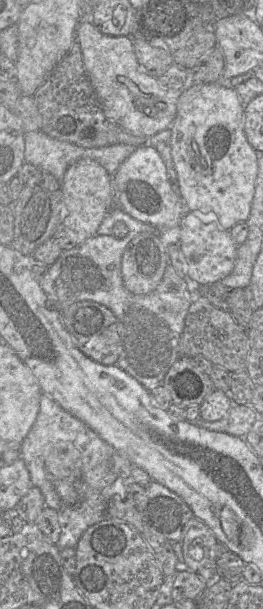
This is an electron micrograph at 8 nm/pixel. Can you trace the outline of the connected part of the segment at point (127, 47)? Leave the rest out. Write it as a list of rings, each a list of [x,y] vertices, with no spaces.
[[[81,21],[76,29],[76,41],[97,100],[110,121],[134,135],[147,138],[171,127],[182,91],[162,87],[156,77],[141,68],[131,37],[106,35],[90,21]]]

